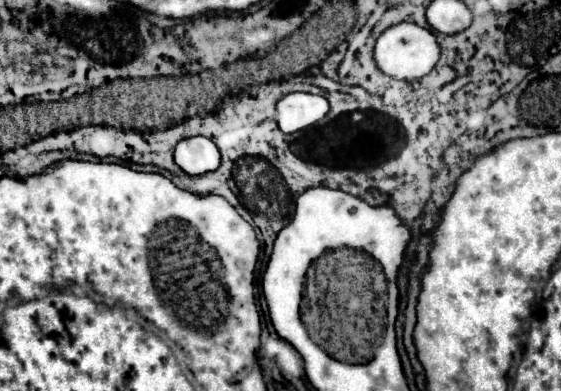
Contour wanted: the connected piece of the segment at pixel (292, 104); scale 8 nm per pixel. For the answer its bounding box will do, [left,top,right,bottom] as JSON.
[276,93,330,133]

